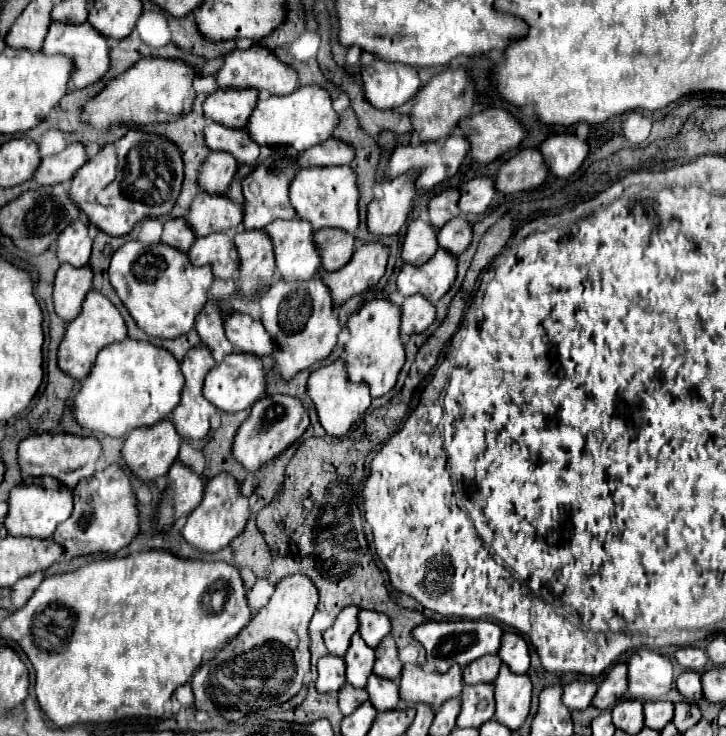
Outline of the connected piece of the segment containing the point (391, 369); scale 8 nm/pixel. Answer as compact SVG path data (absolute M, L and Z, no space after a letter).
M374 299L364 303L358 311L354 311L348 319L348 331L350 341L346 343L346 365L348 365L348 377L354 383L366 381L370 385L372 397L380 397L388 393L396 377L404 365L404 341L400 333L400 305L392 303L390 299Z

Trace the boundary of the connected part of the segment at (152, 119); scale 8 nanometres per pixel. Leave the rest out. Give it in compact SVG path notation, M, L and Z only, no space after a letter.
M140 59L126 73L114 77L100 91L100 95L96 95L84 105L84 121L88 121L96 129L106 129L114 123L146 125L174 121L180 117L180 113L188 113L192 109L192 101L196 99L194 77L198 77L198 73L182 59Z

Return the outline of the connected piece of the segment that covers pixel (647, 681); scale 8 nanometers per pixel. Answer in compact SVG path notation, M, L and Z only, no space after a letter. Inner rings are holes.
M638 649L628 661L628 693L640 701L664 699L674 683L674 667L668 657L650 649Z

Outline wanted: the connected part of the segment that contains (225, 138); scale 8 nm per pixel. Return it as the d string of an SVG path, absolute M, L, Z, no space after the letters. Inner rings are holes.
M208 125L204 129L204 139L210 149L228 151L236 157L240 165L252 165L258 161L260 145L248 141L244 129L224 129L224 125Z

